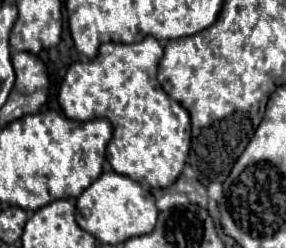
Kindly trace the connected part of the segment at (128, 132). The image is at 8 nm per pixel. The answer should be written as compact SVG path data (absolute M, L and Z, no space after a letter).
M154 37L132 45L104 43L96 59L70 65L58 93L58 103L68 119L106 117L112 123L113 136L106 151L112 169L150 189L172 185L182 173L190 151L190 115L156 81L160 59L162 47Z

